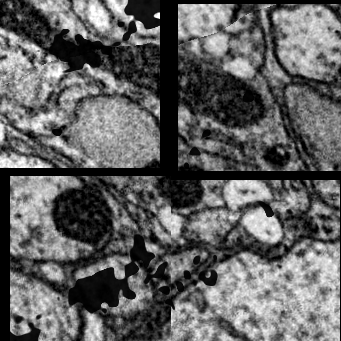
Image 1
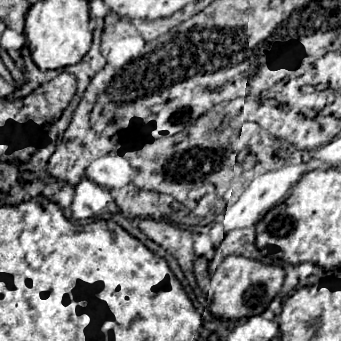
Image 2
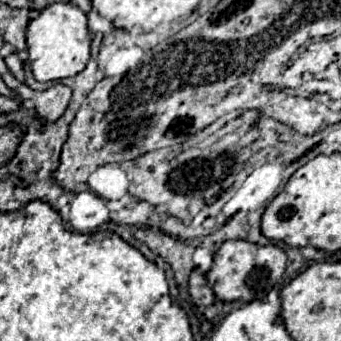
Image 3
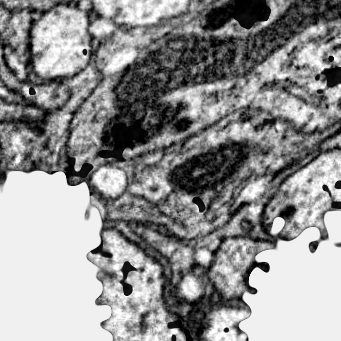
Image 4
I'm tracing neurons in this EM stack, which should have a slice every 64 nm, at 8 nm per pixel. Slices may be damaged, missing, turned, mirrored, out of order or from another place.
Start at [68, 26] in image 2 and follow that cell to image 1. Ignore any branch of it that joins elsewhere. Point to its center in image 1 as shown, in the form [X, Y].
[311, 40]

